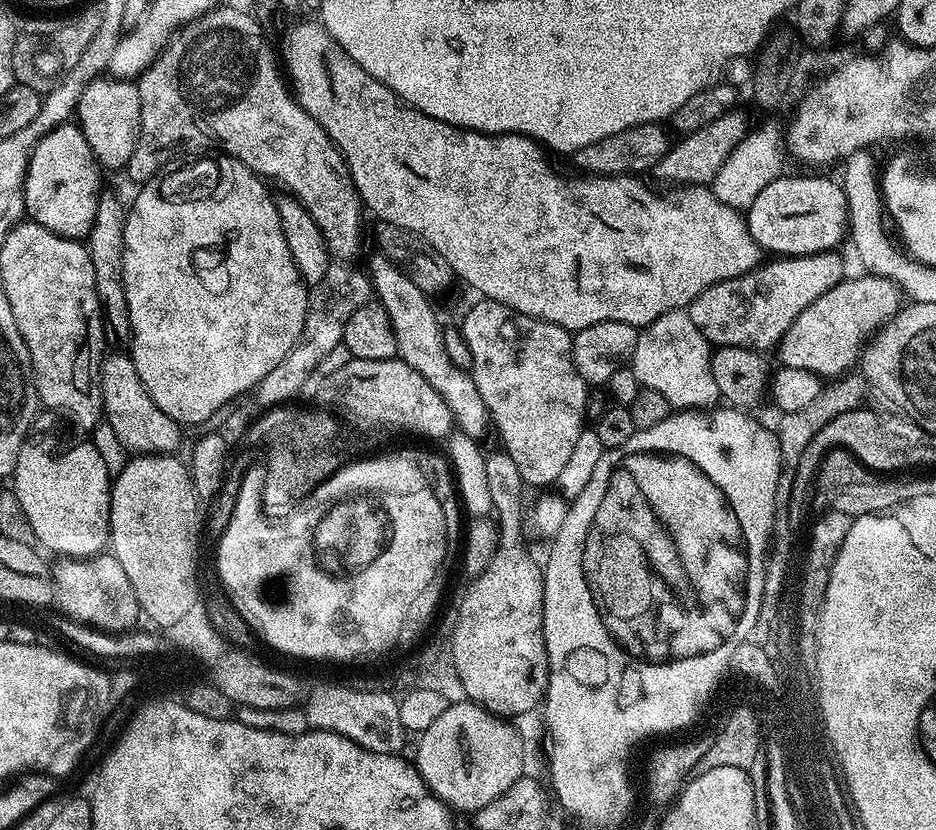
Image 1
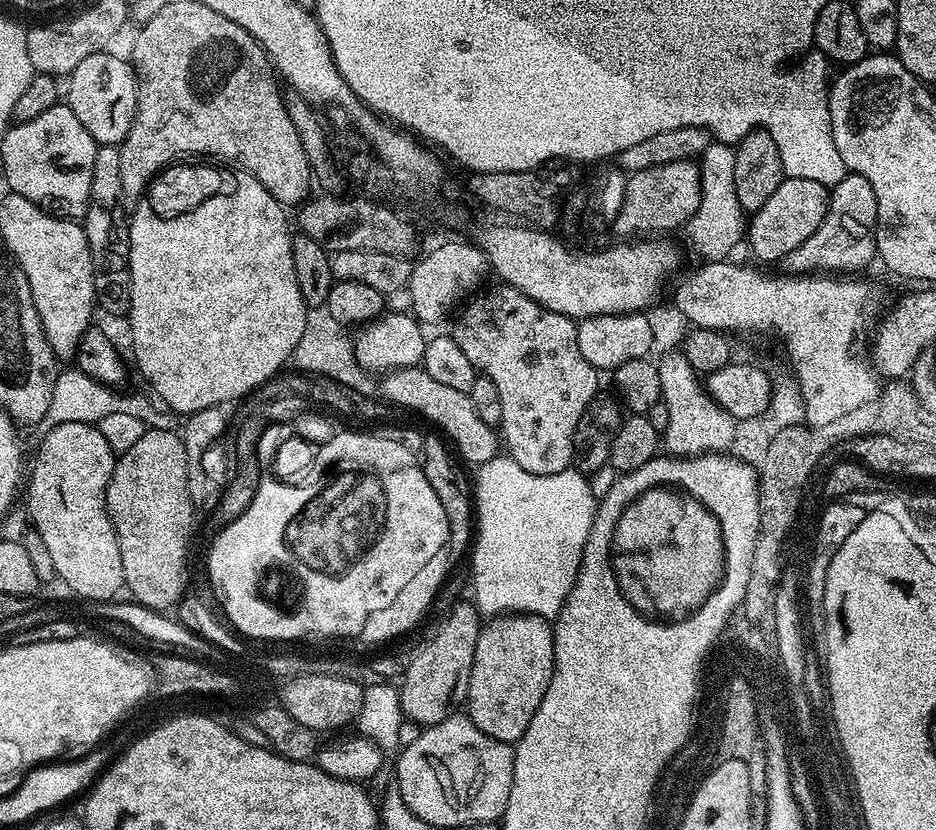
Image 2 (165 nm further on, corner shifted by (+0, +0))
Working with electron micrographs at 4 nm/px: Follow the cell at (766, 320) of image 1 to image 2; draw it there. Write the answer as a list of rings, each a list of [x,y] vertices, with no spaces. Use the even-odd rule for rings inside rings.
[[[846,174],[837,184],[831,185],[828,193],[828,209],[822,218],[822,226],[798,246],[798,250],[790,250],[790,254],[782,261],[783,271],[788,274],[856,274],[859,268],[867,266],[876,255],[876,219],[878,218],[878,202],[874,198],[874,190],[865,176]]]

